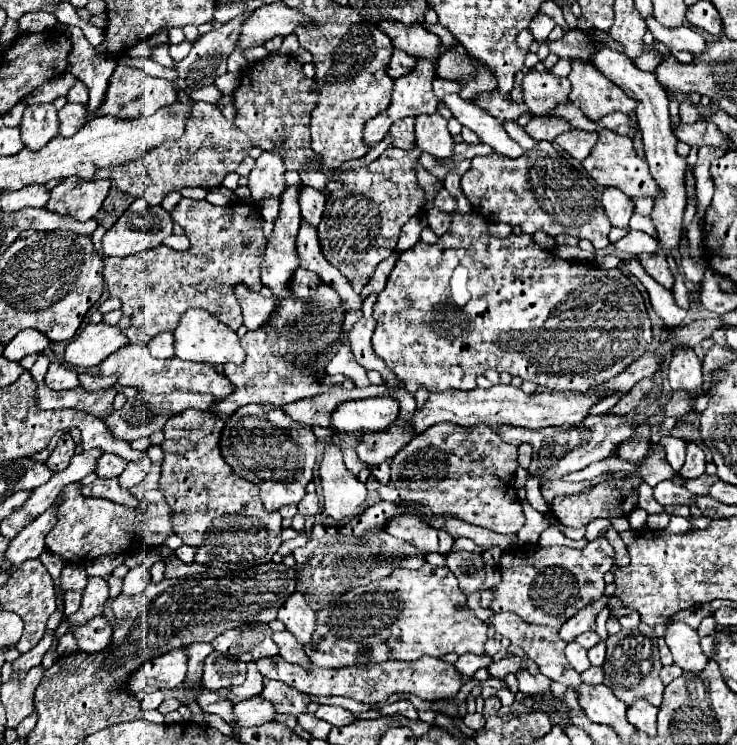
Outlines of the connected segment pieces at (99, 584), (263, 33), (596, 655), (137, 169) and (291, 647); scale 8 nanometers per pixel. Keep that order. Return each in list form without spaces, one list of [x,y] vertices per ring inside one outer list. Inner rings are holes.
[[[88,576],[88,584],[82,592],[82,606],[72,616],[74,624],[84,624],[86,620],[100,616],[104,610],[104,604],[108,600],[108,582],[100,576]]]
[[[264,4],[250,12],[250,18],[242,22],[240,38],[236,44],[236,50],[228,56],[228,72],[242,72],[248,66],[248,60],[242,56],[244,50],[262,46],[266,40],[274,36],[288,36],[294,34],[296,26],[310,24],[310,20],[294,10],[290,10],[286,4]]]
[[[604,642],[596,644],[594,648],[590,648],[590,650],[588,650],[588,658],[590,658],[592,666],[602,666],[604,654],[606,654],[606,644],[604,644]]]
[[[194,102],[190,120],[186,124],[186,134],[178,142],[164,142],[158,148],[146,152],[146,156],[132,160],[130,164],[120,164],[114,168],[102,168],[94,174],[94,180],[108,178],[118,184],[122,192],[130,196],[144,198],[150,206],[160,206],[162,198],[170,192],[200,186],[200,188],[214,188],[220,186],[228,172],[234,172],[238,164],[248,156],[252,144],[244,132],[240,132],[230,120],[226,120],[216,104],[208,102]],[[186,144],[186,150],[182,150]]]
[[[284,630],[284,632],[276,632],[276,634],[272,636],[272,640],[278,644],[280,656],[282,656],[286,662],[298,664],[298,666],[302,666],[302,668],[310,668],[310,666],[312,666],[310,658],[308,658],[306,652],[304,652],[304,646],[298,644],[298,640],[294,640],[294,636],[290,636],[290,632],[286,632],[286,630]]]

